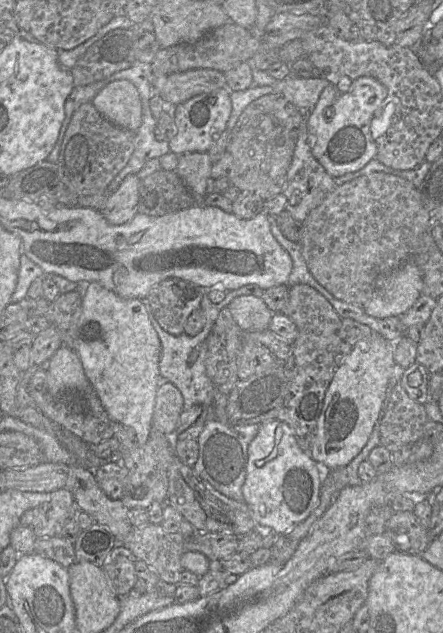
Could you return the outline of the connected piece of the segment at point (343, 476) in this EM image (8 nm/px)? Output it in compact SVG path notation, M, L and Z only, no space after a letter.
M377 420L372 434L361 452L345 467L336 468L329 472L337 492L348 486L359 486L364 482L358 476L358 466L365 461L369 453L380 445L380 427L382 420Z

